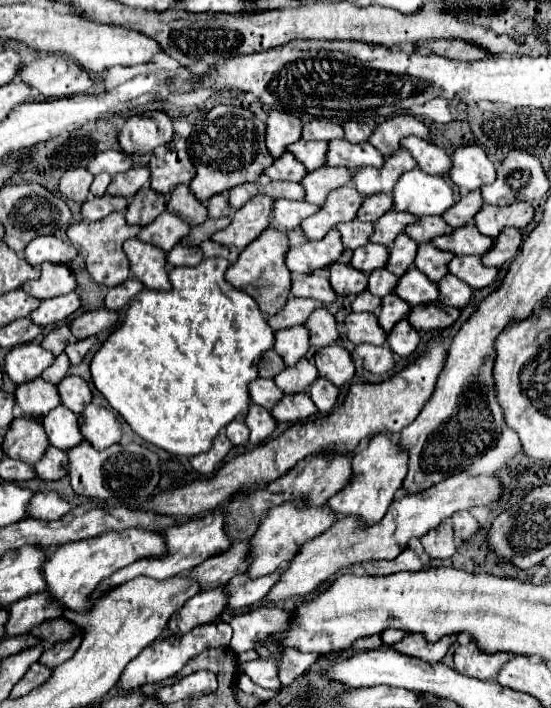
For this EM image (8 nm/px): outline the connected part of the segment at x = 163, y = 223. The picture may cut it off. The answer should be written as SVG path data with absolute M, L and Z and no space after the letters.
M163 212L155 222L141 228L137 238L141 242L147 242L151 246L161 248L163 252L169 252L189 232L191 232L191 226L185 220L179 220L179 216L175 216L175 214Z

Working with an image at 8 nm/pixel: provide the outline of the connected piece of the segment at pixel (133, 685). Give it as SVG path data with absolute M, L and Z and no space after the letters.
M225 622L219 624L203 624L193 628L187 634L181 636L167 636L157 640L155 644L151 644L151 648L145 648L135 660L131 660L131 664L127 664L127 668L123 670L117 688L121 692L135 692L145 684L155 684L161 682L165 678L173 678L185 664L187 660L191 660L193 656L197 656L199 652L207 650L207 648L227 648L229 640L231 640L231 626Z

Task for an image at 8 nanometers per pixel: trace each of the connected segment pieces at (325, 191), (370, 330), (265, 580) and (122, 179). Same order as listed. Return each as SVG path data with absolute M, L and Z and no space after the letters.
M319 168L315 172L309 172L303 178L303 188L307 192L305 200L311 204L323 204L325 198L329 196L329 192L333 192L335 188L341 188L345 184L349 184L353 180L353 170L349 168Z
M353 312L353 314L347 316L343 326L347 330L347 338L353 344L377 344L377 346L383 346L387 342L387 332L383 332L383 328L379 328L379 322L377 322L375 314Z
M277 570L271 576L263 576L257 580L251 580L245 574L233 576L225 586L225 594L227 594L225 610L227 612L239 612L239 610L251 608L253 604L263 600L267 596L267 592L273 588L273 584L279 580L281 572L283 570Z
M131 168L123 174L115 174L107 192L111 196L131 198L131 196L135 196L135 192L147 188L149 180L151 180L151 174L147 168Z

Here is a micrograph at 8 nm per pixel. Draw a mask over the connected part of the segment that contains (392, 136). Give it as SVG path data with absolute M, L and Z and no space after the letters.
M405 114L405 116L391 116L383 124L379 124L373 136L369 138L369 144L375 144L375 148L387 158L401 148L401 140L405 136L419 136L423 140L431 140L429 128L421 120Z

